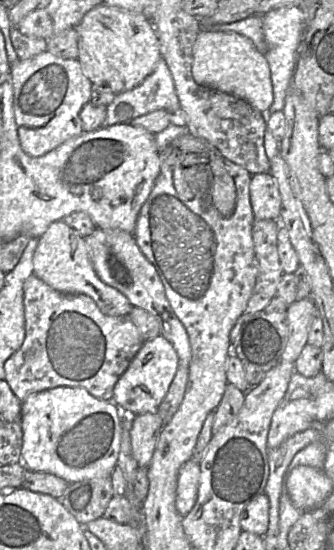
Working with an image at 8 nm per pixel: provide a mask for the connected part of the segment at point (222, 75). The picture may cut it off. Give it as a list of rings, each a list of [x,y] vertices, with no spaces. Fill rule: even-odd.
[[[201,29],[194,44],[192,75],[198,84],[243,98],[259,112],[268,110],[273,103],[273,87],[265,55],[255,48],[250,39],[238,33]]]

